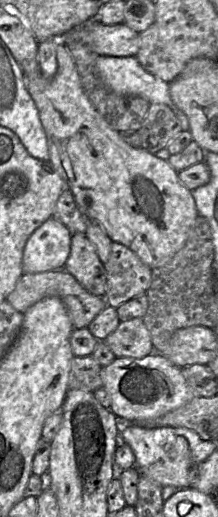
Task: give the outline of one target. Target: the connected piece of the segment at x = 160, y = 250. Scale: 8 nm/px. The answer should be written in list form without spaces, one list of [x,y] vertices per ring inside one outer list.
[[[60,44],[56,46],[56,58],[58,67],[52,78],[45,78],[40,70],[38,70],[38,74],[24,75],[25,87],[37,107],[40,121],[46,133],[50,154],[49,162],[65,182],[65,187],[73,194],[84,216],[88,216],[99,222],[112,241],[120,243],[132,250],[149,268],[154,269],[163,266],[184,246],[188,233],[194,225],[196,218],[199,216],[192,191],[181,183],[178,178],[178,172],[174,170],[167,160],[160,159],[155,154],[149,153],[141,147],[135,148],[130,146],[121,138],[120,133],[113,129],[94,108],[84,92],[73,57],[65,45]]]

